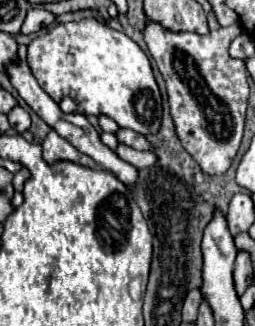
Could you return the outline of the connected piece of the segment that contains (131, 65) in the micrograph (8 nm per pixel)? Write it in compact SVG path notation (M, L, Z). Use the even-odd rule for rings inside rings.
M90 16L82 18L80 22L66 22L60 26L52 26L42 36L34 38L28 46L28 64L40 82L42 90L54 100L60 102L62 98L72 98L76 102L74 114L104 114L118 122L120 128L130 128L144 136L156 134L160 130L160 90L152 74L152 66L144 50L130 40L124 32L112 30L106 22Z

